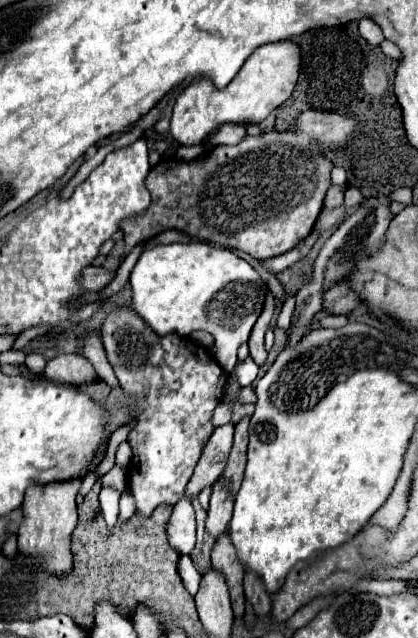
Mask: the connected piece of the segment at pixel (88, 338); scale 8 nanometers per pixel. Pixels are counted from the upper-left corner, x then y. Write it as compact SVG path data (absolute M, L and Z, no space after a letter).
M90 332L90 334L84 336L84 348L82 348L80 354L86 356L86 358L92 362L92 366L94 366L96 372L98 372L98 376L100 376L108 386L111 388L118 386L118 380L116 380L116 376L114 376L114 372L112 372L112 366L110 366L110 362L108 362L106 352L104 352L102 340L100 340L100 336L98 336L96 332Z

